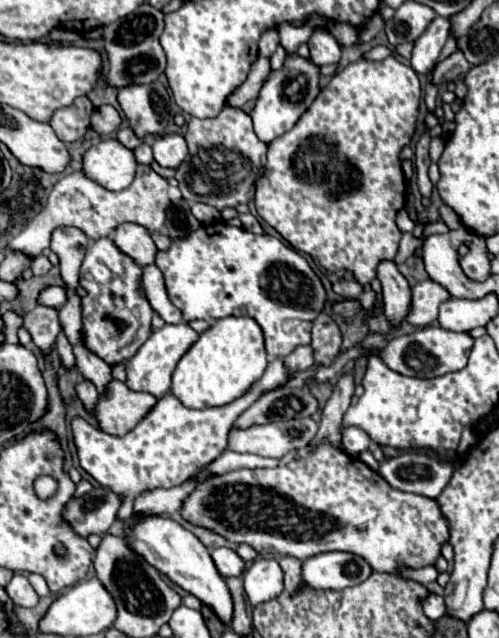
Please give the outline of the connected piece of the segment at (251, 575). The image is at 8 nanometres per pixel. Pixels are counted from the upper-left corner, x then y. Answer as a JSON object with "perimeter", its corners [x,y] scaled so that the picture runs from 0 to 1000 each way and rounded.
{"perimeter":[[[519,875],[503,884],[487,906],[491,931],[503,950],[547,940],[567,928],[567,893],[551,875]]]}

